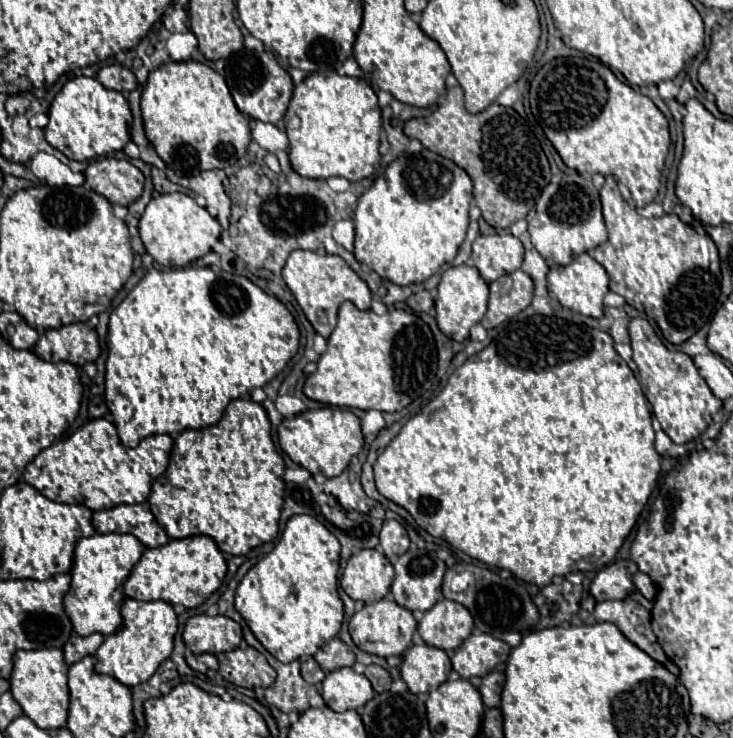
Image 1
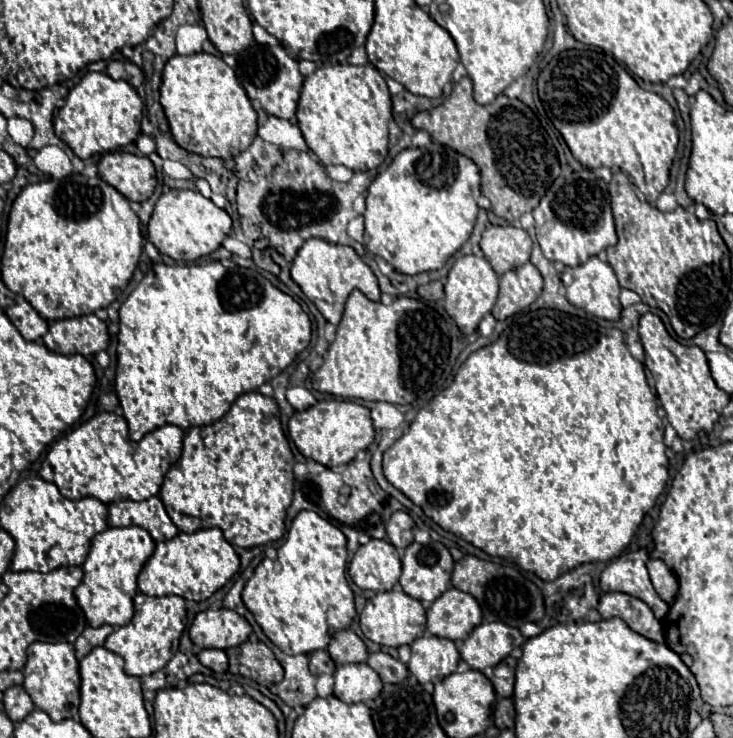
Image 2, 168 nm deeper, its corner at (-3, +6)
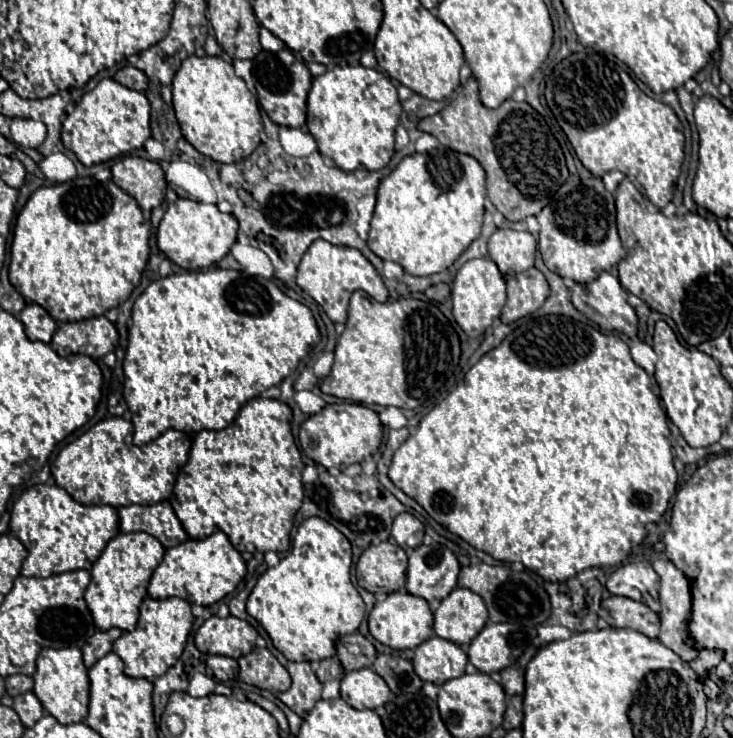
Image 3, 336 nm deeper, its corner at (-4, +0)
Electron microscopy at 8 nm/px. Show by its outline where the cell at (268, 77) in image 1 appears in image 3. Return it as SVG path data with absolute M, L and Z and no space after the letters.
M262 50L254 58L254 88L262 110L270 116L270 120L278 126L286 128L302 128L306 124L306 98L312 86L312 74L304 62L300 62L290 50L266 52Z

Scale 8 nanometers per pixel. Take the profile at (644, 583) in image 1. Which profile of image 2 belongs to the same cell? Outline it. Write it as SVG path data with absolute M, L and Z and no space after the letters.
M653 558L647 562L647 570L649 570L653 588L659 594L659 598L665 600L667 604L671 604L675 594L677 594L677 578L675 578L675 574L665 566L665 562L653 560Z

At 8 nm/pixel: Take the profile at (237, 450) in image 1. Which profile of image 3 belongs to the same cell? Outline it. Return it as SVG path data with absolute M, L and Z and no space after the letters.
M252 398L250 402L246 402L242 406L242 410L238 412L238 416L234 418L234 422L224 428L224 430L202 430L196 434L194 442L192 442L192 450L190 450L190 458L186 462L186 466L180 470L178 474L178 480L176 480L176 486L174 486L174 492L170 496L170 504L176 512L176 516L180 518L184 530L188 532L190 538L206 538L214 532L224 532L232 546L240 552L286 552L288 546L290 546L290 530L292 530L292 522L294 522L294 516L296 512L300 510L302 506L302 500L304 500L304 486L302 486L302 470L304 470L304 462L302 462L302 456L300 456L300 450L296 446L296 440L294 440L294 434L292 434L292 426L290 426L290 420L292 420L292 410L288 404L280 402L280 400L268 400L268 398Z

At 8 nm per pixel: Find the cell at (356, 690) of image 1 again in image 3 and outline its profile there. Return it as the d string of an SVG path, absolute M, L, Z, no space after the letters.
M372 668L346 672L342 678L340 692L342 692L342 700L346 700L350 706L358 710L384 706L390 696L390 688Z

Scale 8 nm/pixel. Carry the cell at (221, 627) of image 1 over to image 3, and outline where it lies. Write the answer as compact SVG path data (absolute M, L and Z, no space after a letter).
M236 616L208 618L194 634L196 648L202 654L220 654L230 658L240 658L248 654L256 644L258 632Z

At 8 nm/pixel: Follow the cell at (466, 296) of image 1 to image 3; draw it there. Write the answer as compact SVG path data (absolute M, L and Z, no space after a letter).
M476 258L468 260L456 274L454 284L452 284L452 312L460 328L472 336L478 338L484 334L484 330L494 322L494 318L500 316L500 310L506 302L506 282L496 266L494 260L486 258Z

